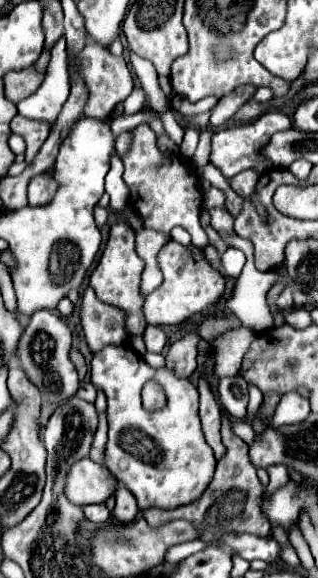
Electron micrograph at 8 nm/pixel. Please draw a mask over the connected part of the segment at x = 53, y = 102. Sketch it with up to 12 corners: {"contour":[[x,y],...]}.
{"contour":[[67,47],[51,49],[47,77],[19,115],[53,127],[69,97]]}

